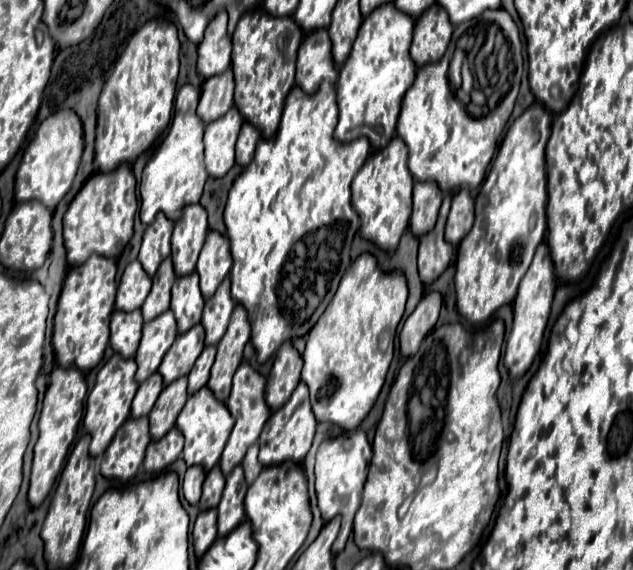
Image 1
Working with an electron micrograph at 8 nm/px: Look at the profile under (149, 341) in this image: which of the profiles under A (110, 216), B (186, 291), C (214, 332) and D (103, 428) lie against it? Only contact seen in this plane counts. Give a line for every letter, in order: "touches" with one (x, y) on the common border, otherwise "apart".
A: apart
B: touches (174, 319)
C: apart
D: touches (136, 370)

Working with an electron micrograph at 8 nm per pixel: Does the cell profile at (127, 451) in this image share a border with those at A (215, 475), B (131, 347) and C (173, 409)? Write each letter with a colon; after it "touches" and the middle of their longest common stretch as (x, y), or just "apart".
A: apart
B: apart
C: touches (149, 428)

